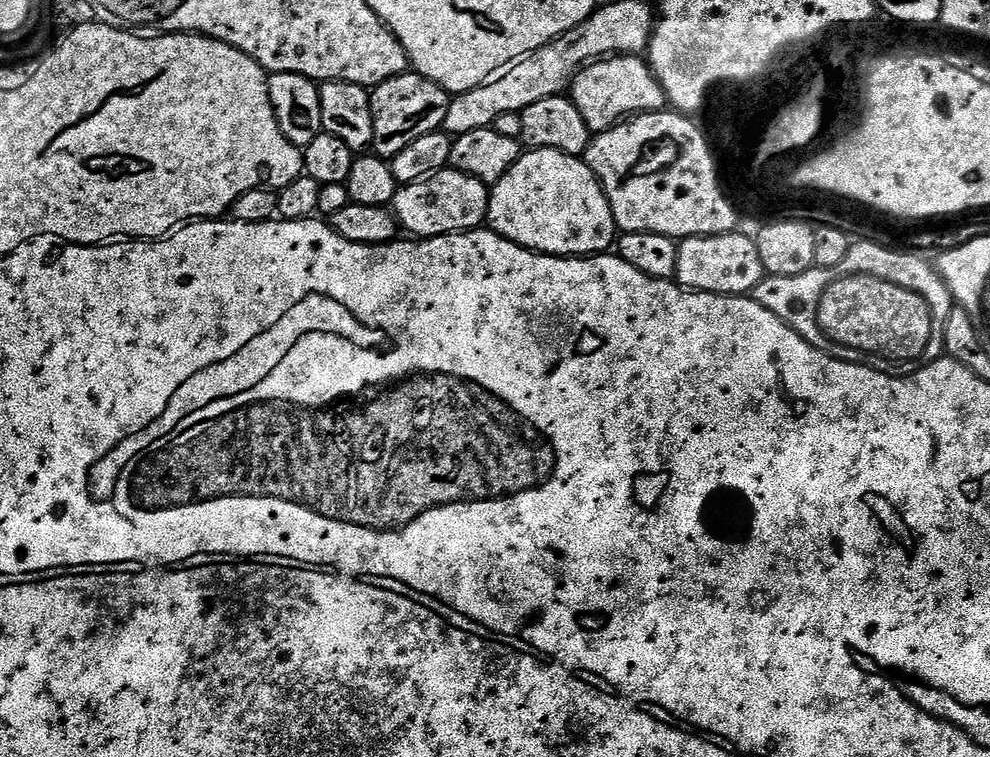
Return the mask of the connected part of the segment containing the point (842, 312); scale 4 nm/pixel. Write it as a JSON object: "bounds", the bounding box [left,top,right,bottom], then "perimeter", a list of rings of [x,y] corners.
{"bounds":[817,275,933,364],"perimeter":[[[870,275],[841,276],[832,282],[820,298],[817,322],[826,340],[900,364],[924,356],[933,330],[929,304],[921,295]]]}

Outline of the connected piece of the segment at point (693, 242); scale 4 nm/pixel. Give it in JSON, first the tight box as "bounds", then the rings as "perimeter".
{"bounds":[675,230,766,296],"perimeter":[[[737,230],[718,234],[717,236],[691,236],[678,244],[678,266],[675,279],[681,288],[694,292],[712,292],[715,296],[743,296],[751,293],[766,273],[762,266],[762,258],[758,258],[758,246],[751,235],[743,236],[743,231]]]}

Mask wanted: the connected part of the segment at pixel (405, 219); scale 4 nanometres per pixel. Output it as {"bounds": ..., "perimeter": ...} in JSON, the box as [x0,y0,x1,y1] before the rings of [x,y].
{"bounds":[390,166,489,237],"perimeter":[[[449,166],[425,180],[397,187],[390,207],[396,213],[397,225],[413,237],[449,236],[452,232],[479,229],[487,221],[489,191],[489,185],[478,178],[455,172]]]}

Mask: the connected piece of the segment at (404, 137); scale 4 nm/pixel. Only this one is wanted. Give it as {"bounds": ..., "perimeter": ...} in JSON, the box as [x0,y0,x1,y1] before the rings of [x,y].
{"bounds":[370,70,450,157],"perimeter":[[[409,70],[403,72],[401,76],[390,78],[377,88],[371,89],[370,95],[372,97],[372,117],[374,118],[374,138],[372,139],[371,151],[377,156],[394,157],[398,154],[398,150],[410,146],[410,142],[414,142],[417,138],[422,138],[422,134],[430,134],[443,129],[450,94],[442,86],[430,82],[417,72]]]}

